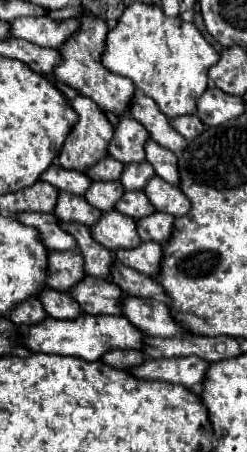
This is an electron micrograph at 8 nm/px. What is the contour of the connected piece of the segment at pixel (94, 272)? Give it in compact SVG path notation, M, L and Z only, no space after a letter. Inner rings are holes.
M61 223L61 225L77 239L77 247L85 259L85 273L91 277L111 279L113 251L109 251L103 245L97 245L87 225L81 225L81 223Z

